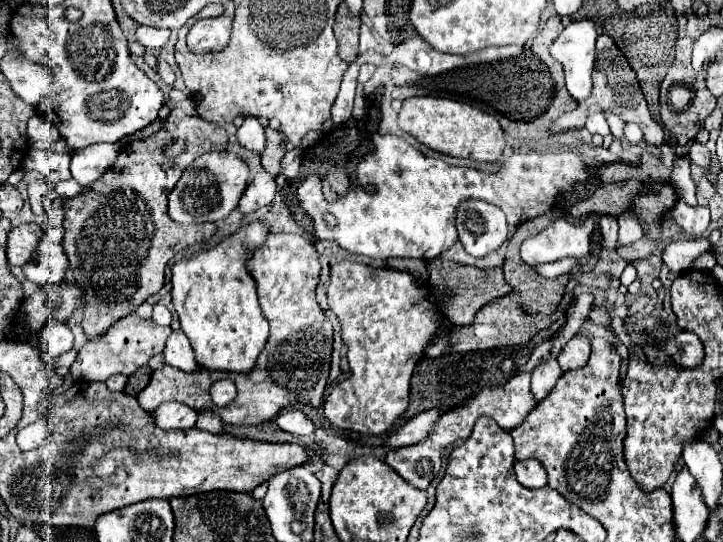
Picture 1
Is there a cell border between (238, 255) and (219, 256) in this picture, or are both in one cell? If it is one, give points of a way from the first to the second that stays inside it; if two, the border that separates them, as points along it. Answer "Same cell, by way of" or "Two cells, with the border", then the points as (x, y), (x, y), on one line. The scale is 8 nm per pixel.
Same cell, by way of (228, 260)

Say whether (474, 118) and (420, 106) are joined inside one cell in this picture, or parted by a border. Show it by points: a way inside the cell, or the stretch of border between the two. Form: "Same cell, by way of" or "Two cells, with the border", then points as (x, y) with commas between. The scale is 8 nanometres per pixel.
Same cell, by way of (437, 118)

